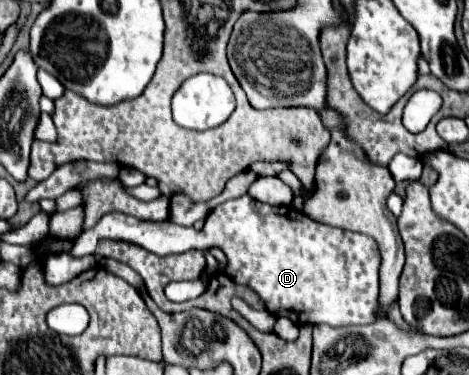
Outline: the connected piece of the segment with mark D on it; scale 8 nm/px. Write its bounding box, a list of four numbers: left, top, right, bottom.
[70,195,380,327]

